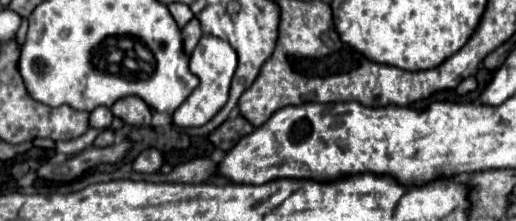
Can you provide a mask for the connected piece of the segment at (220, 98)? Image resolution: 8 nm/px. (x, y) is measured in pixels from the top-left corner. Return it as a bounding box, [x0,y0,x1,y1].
[172,36,238,128]

